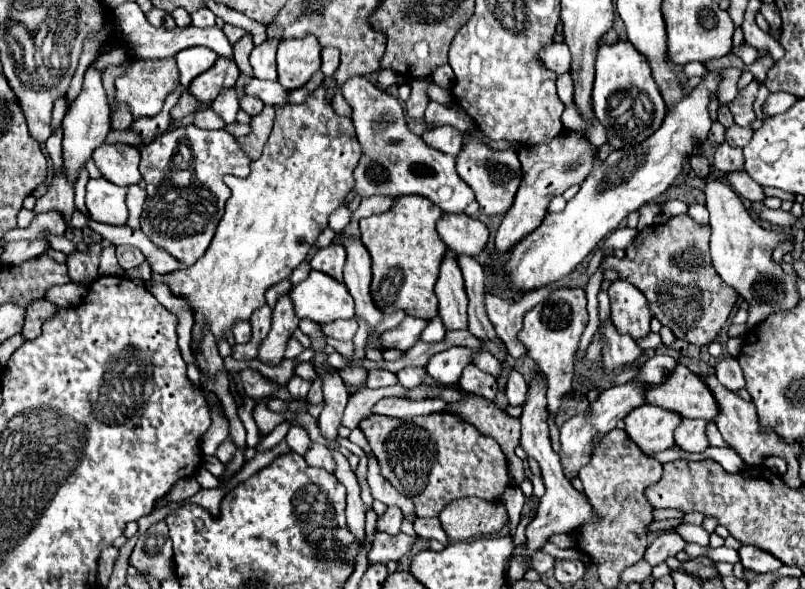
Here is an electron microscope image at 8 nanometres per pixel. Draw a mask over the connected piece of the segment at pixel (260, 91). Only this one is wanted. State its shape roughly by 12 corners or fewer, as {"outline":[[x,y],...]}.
{"outline":[[251,79],[245,93],[269,105],[285,105],[281,83]]}

